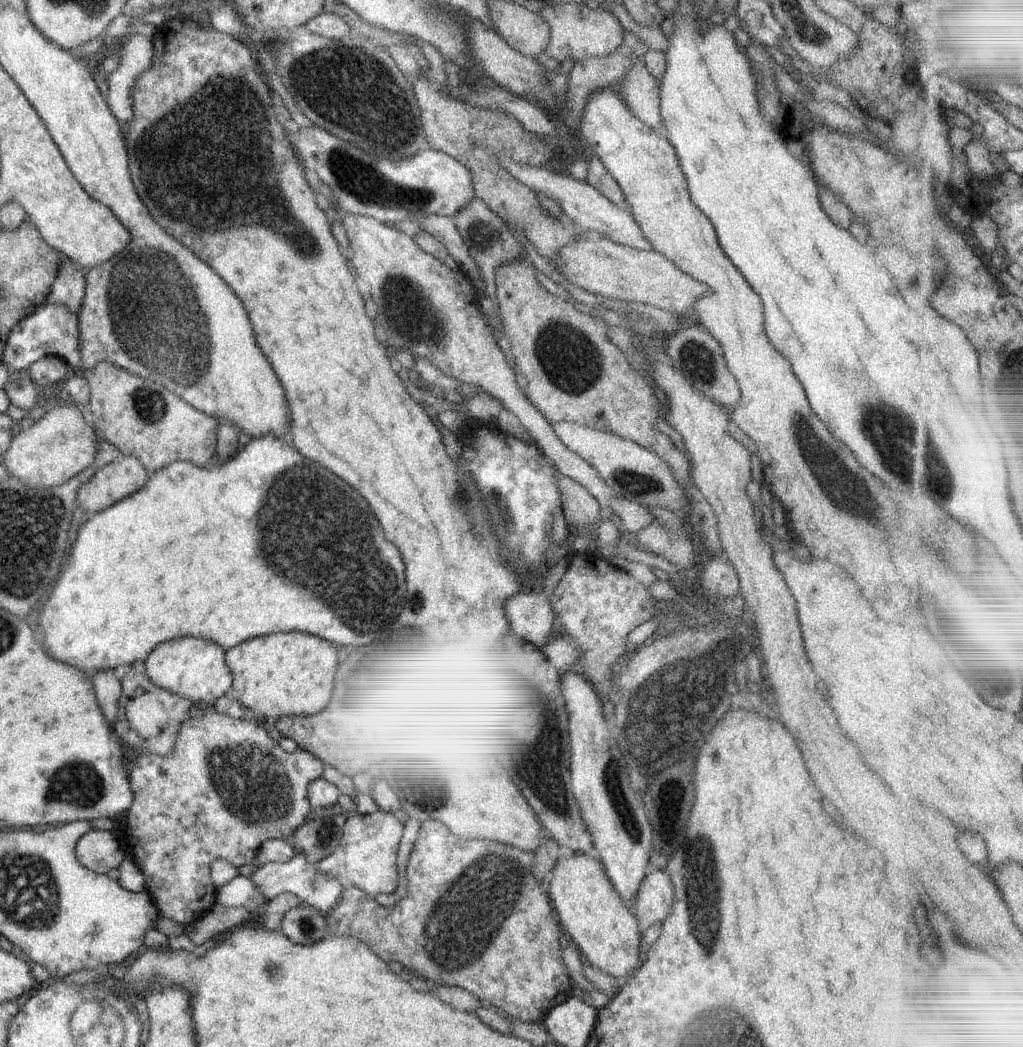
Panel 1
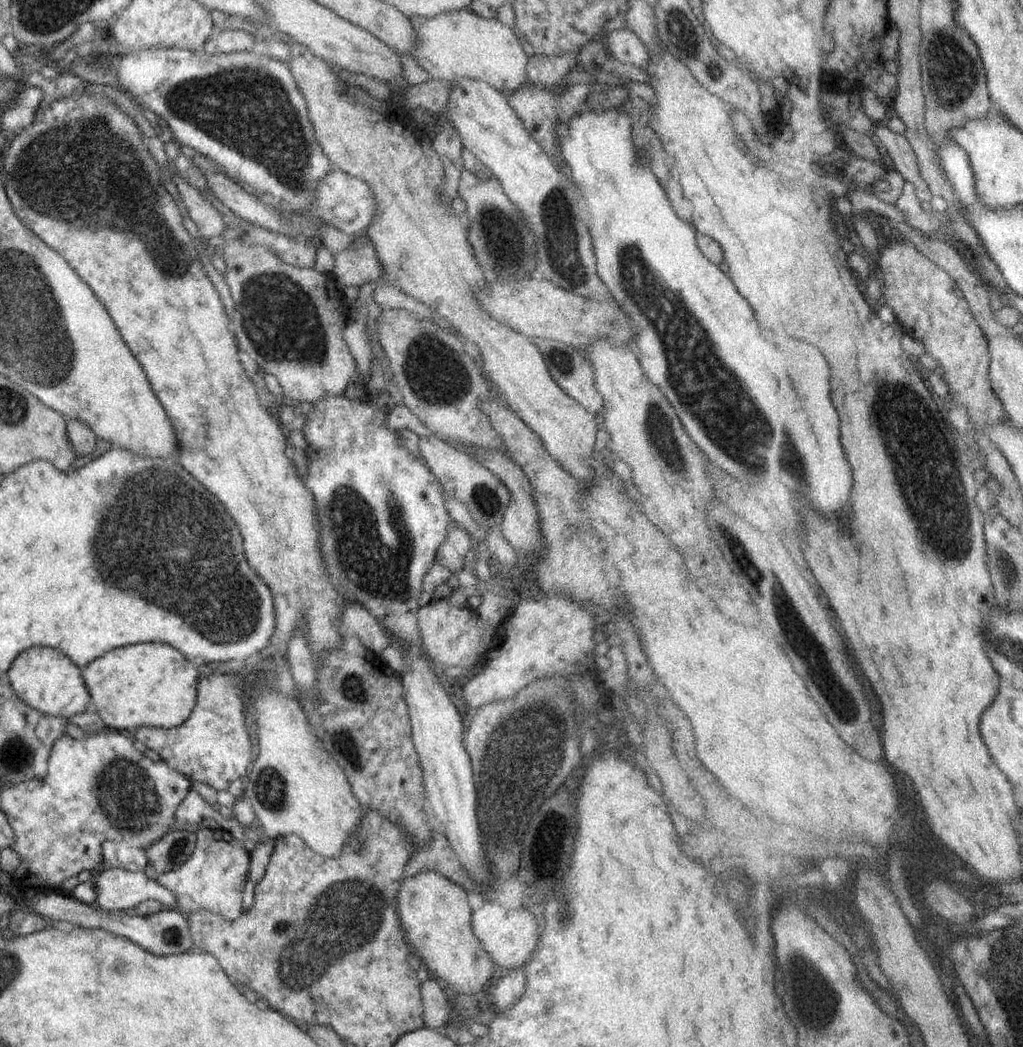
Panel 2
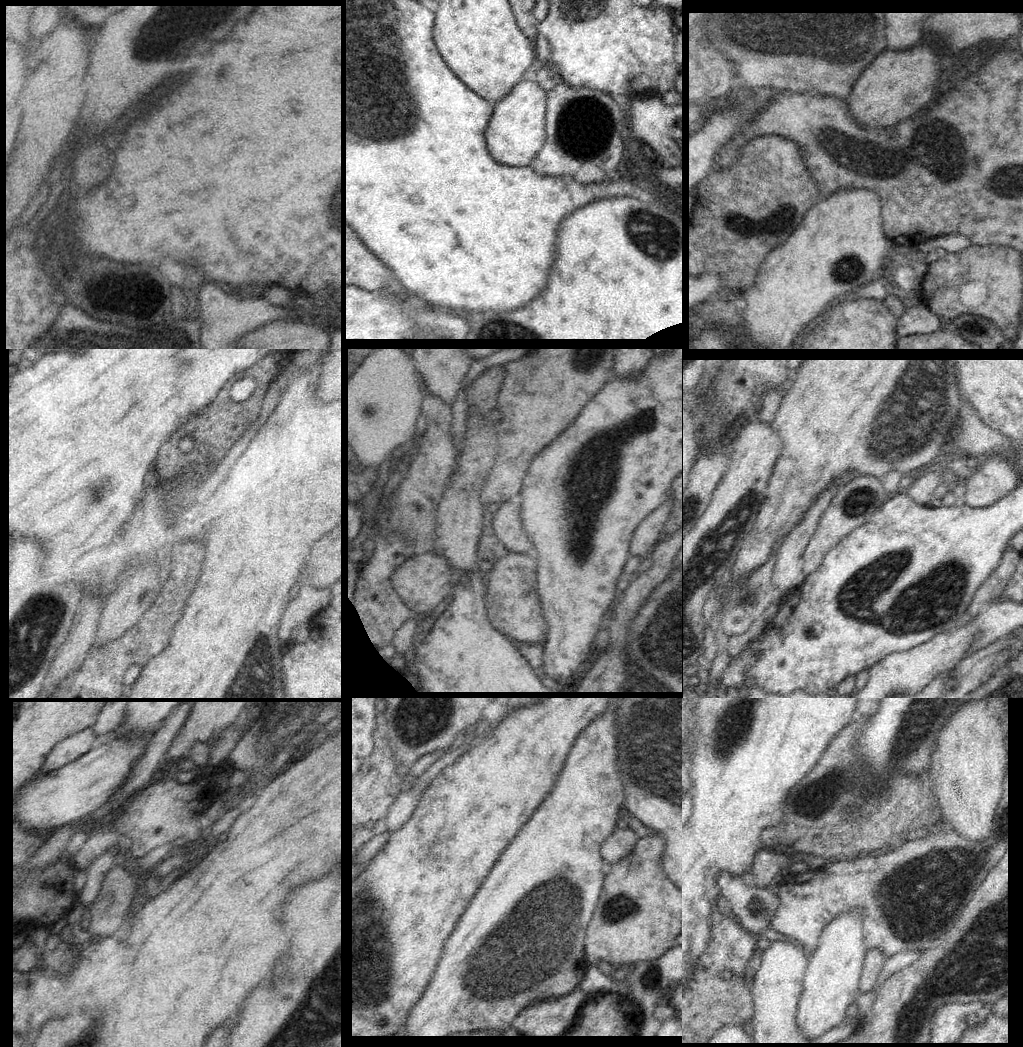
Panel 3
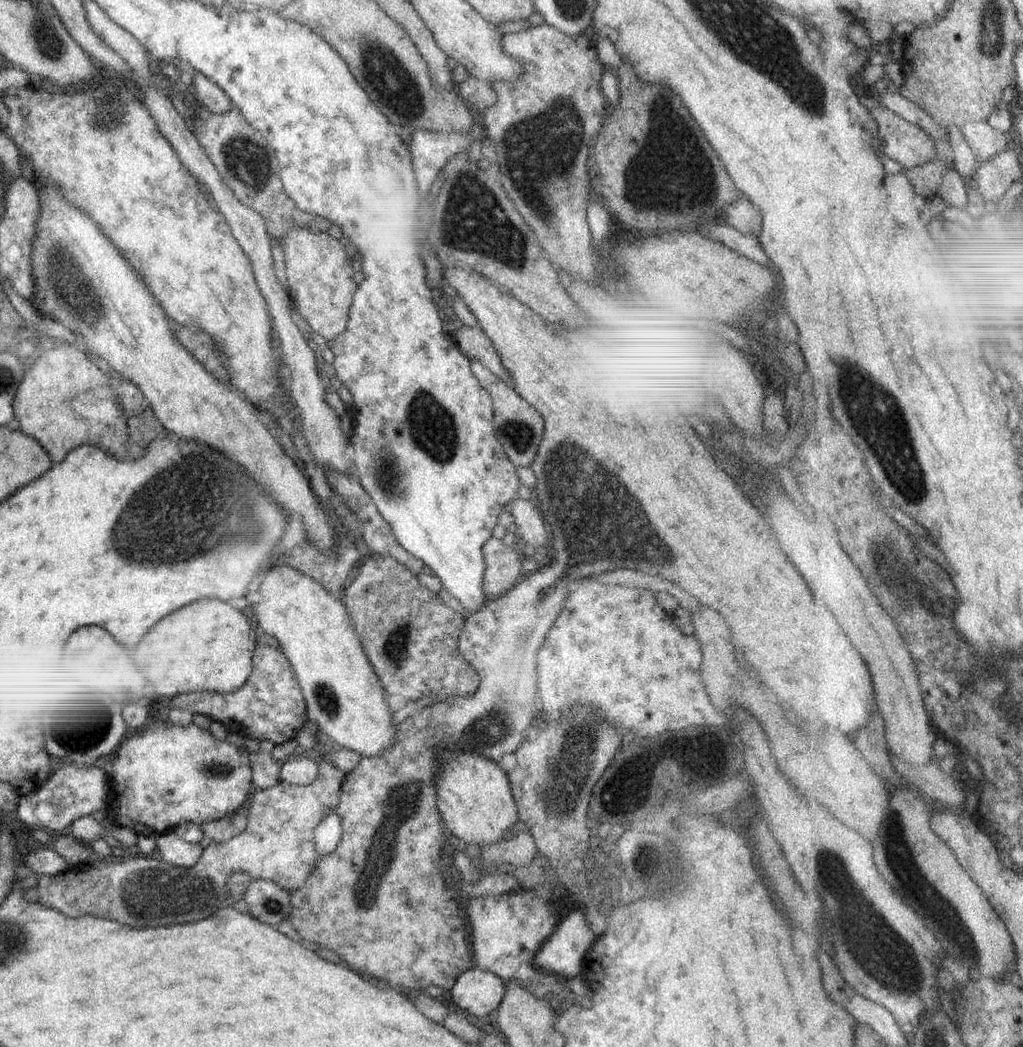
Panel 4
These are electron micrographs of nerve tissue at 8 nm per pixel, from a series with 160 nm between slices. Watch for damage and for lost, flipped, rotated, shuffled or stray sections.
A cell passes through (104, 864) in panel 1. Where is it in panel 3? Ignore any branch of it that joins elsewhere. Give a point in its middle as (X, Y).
(674, 133)

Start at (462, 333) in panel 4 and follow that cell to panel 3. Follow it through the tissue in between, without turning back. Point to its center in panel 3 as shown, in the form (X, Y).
(788, 576)

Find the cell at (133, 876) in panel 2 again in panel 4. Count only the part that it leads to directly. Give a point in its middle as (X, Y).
(169, 847)

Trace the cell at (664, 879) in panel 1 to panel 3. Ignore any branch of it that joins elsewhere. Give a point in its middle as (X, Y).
(225, 317)

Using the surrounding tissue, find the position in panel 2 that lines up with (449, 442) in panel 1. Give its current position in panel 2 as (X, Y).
(310, 456)

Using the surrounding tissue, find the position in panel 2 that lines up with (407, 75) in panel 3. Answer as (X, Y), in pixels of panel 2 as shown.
(137, 604)

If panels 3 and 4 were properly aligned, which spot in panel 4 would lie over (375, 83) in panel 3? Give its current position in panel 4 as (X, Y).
(185, 527)

